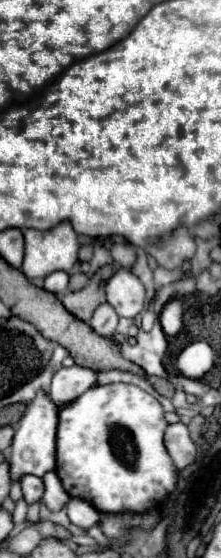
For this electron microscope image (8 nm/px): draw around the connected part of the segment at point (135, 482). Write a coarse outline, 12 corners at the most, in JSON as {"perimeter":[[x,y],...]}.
{"perimeter":[[131,384],[59,408],[55,472],[99,512],[177,484],[161,404]]}

